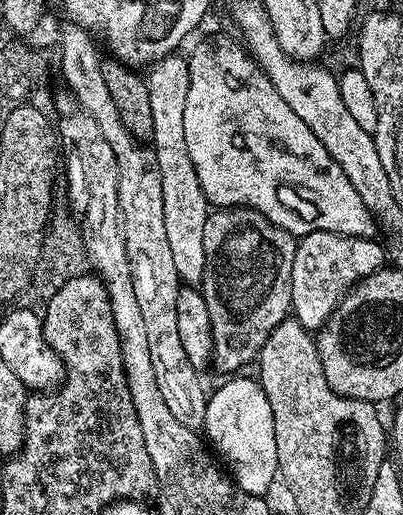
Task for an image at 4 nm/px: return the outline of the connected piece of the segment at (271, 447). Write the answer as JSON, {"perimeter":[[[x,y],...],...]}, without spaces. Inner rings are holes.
{"perimeter":[[[238,375],[229,379],[208,398],[203,430],[209,444],[232,464],[231,474],[240,476],[243,491],[264,497],[278,477],[274,419],[265,391],[255,379]],[[207,433],[207,434],[206,434]],[[236,474],[236,475],[235,475]]]}

